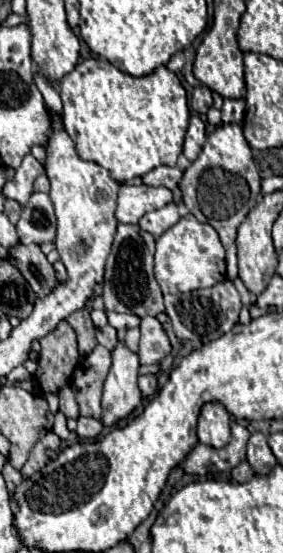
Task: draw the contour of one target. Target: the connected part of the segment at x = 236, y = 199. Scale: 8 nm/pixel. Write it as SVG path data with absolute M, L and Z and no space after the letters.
M221 124L209 136L207 144L203 146L197 160L183 172L179 182L183 192L183 202L187 210L199 218L199 222L211 224L221 244L227 250L227 276L231 280L237 278L237 256L235 256L235 238L237 228L245 220L247 212L257 204L259 190L261 190L261 176L253 162L251 146L243 136L243 128L239 124Z

